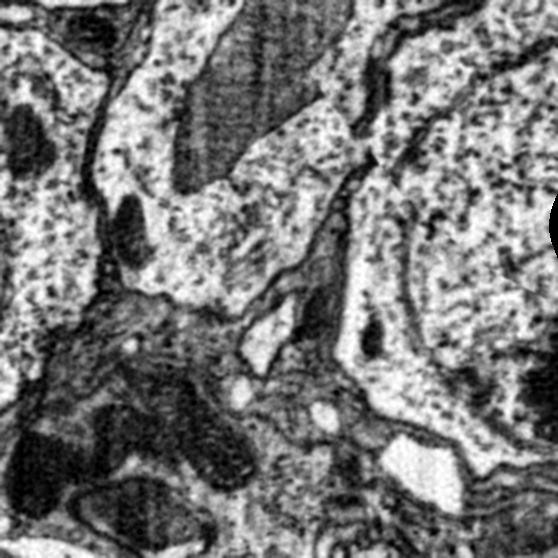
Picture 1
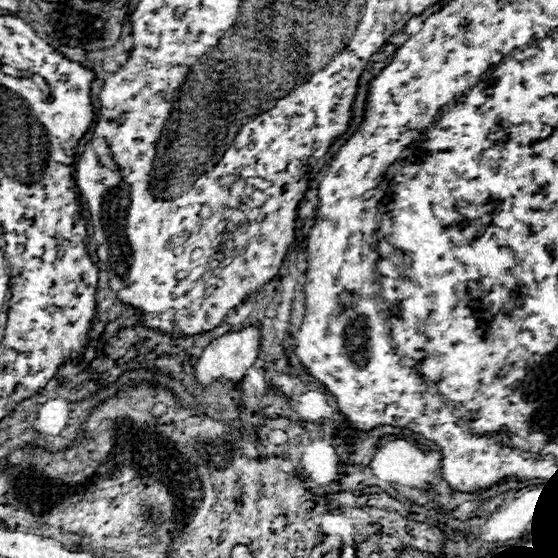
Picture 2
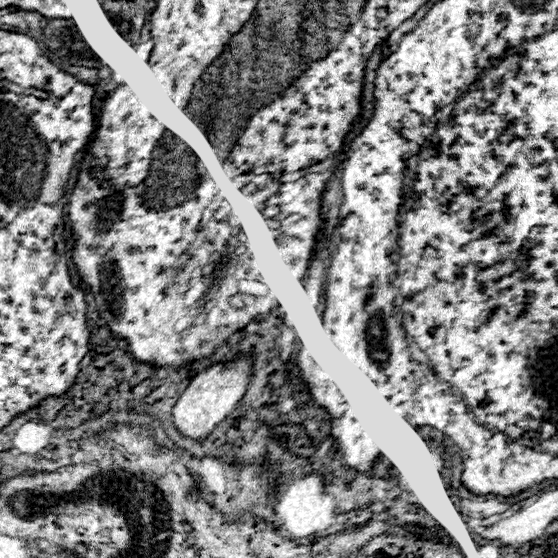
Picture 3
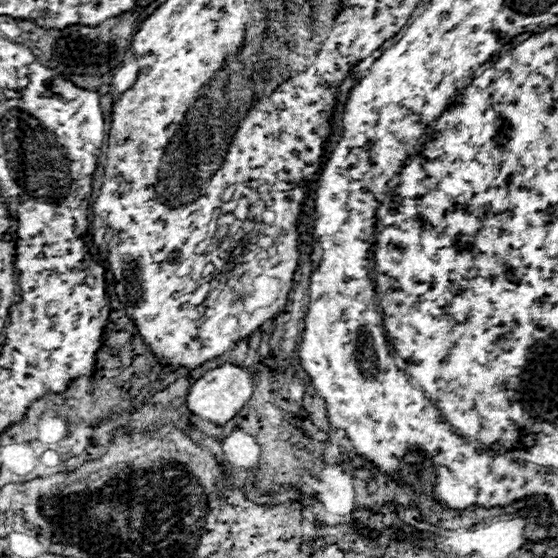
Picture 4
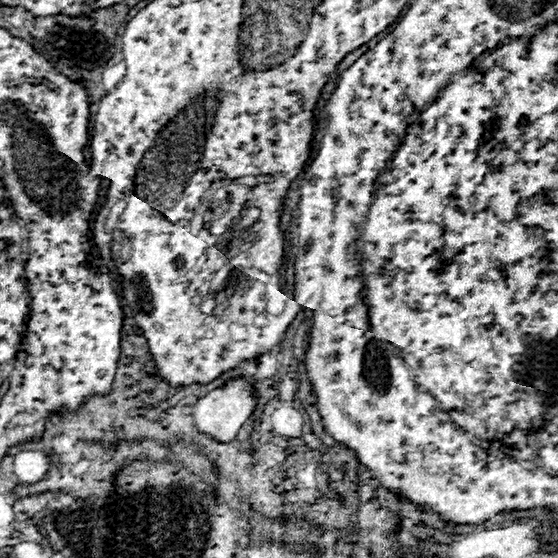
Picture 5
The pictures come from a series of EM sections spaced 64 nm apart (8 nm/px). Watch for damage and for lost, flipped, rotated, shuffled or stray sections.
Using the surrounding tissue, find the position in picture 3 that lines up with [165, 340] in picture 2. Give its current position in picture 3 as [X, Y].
[157, 361]

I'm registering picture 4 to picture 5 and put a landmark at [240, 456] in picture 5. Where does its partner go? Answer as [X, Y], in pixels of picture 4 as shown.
[232, 448]

